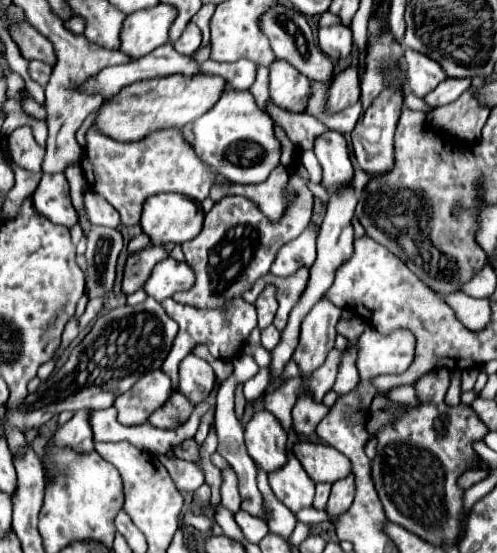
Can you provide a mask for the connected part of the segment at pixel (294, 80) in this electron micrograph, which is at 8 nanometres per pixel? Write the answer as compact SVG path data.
M274 59L270 67L270 97L276 105L290 111L304 111L306 99L310 95L310 85L296 67L284 63L282 59Z

